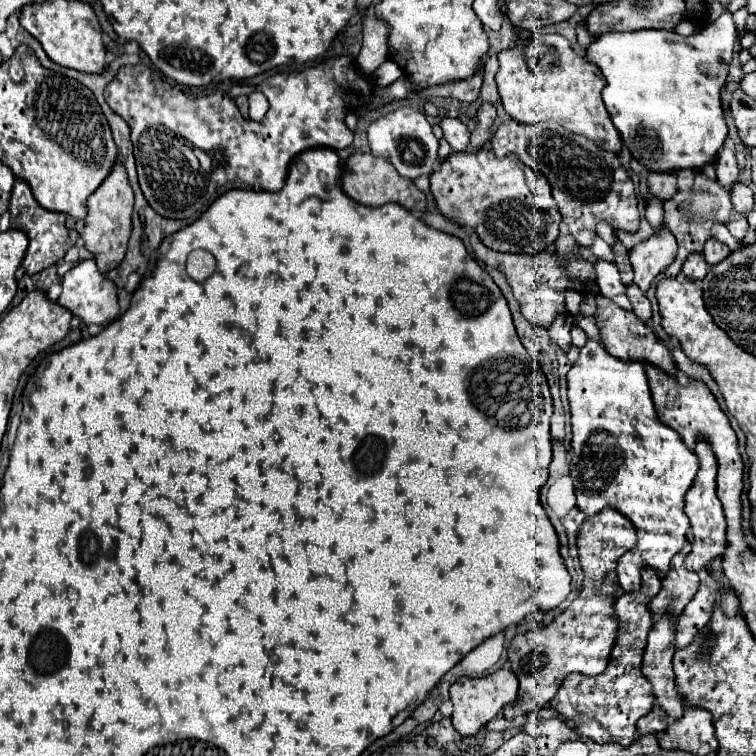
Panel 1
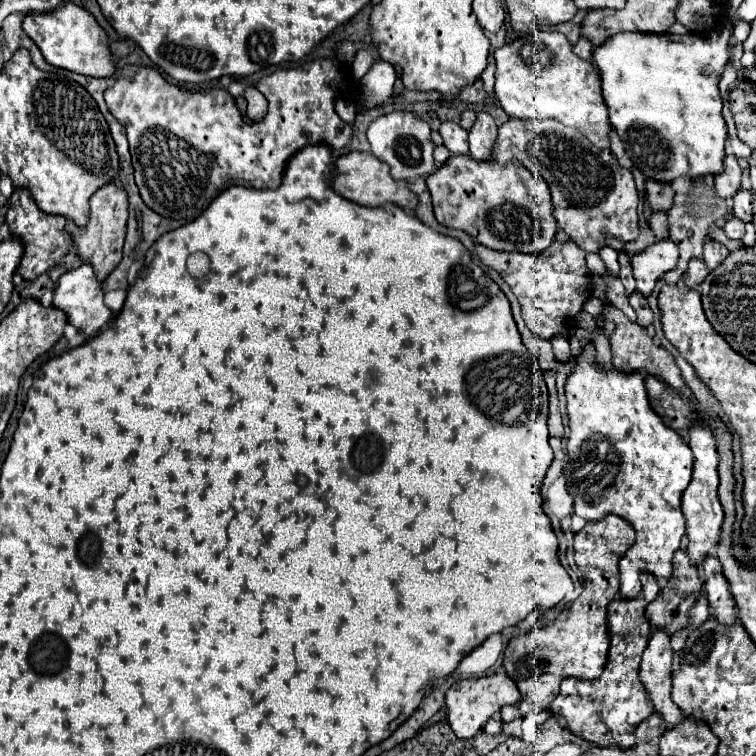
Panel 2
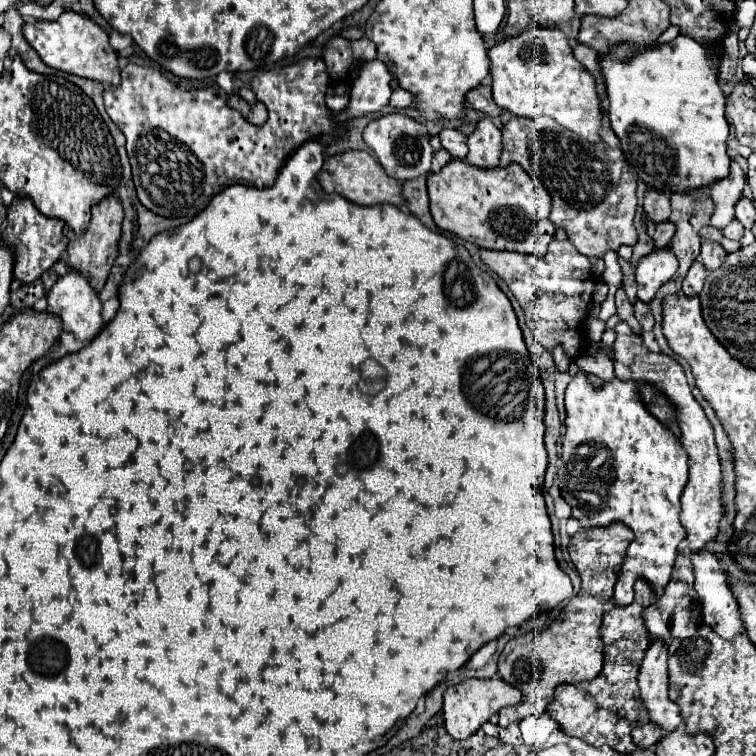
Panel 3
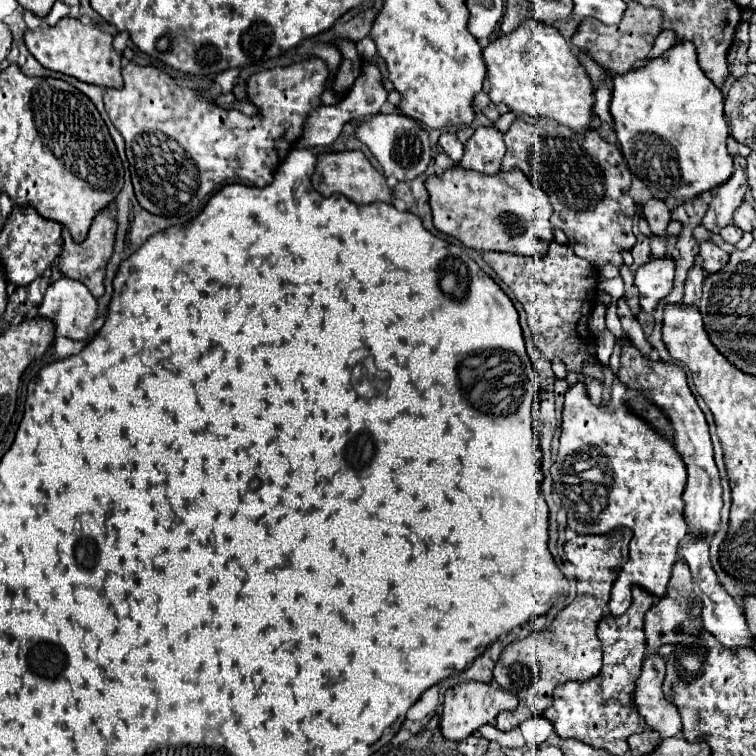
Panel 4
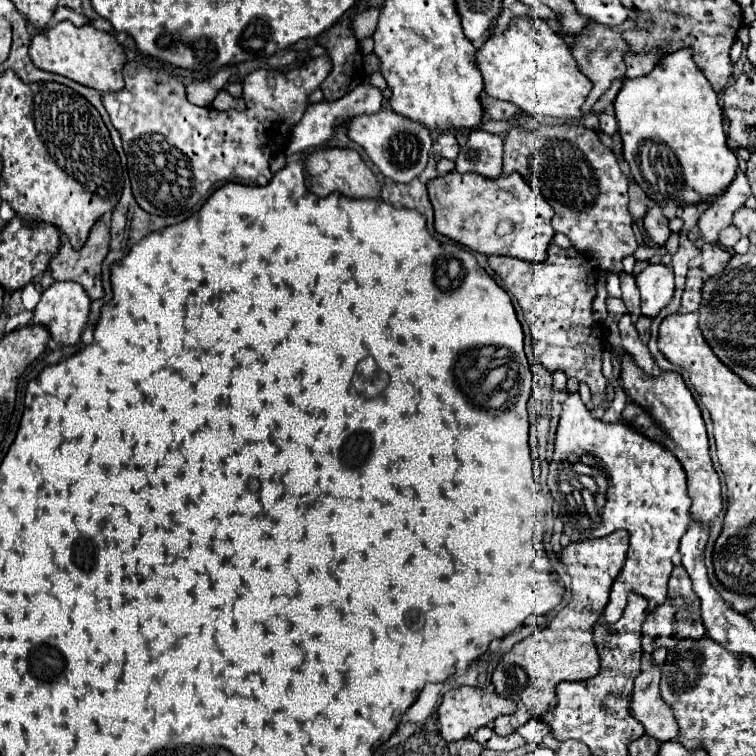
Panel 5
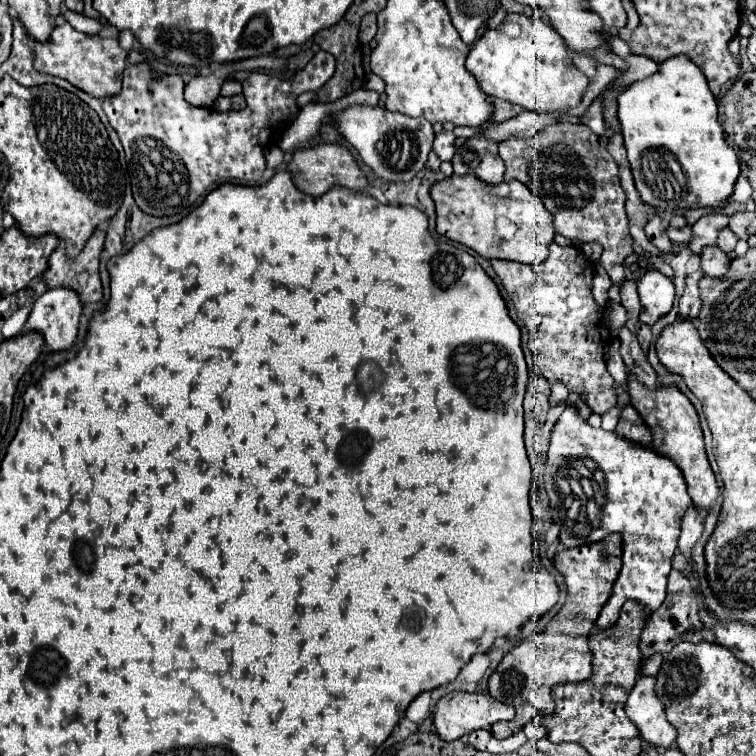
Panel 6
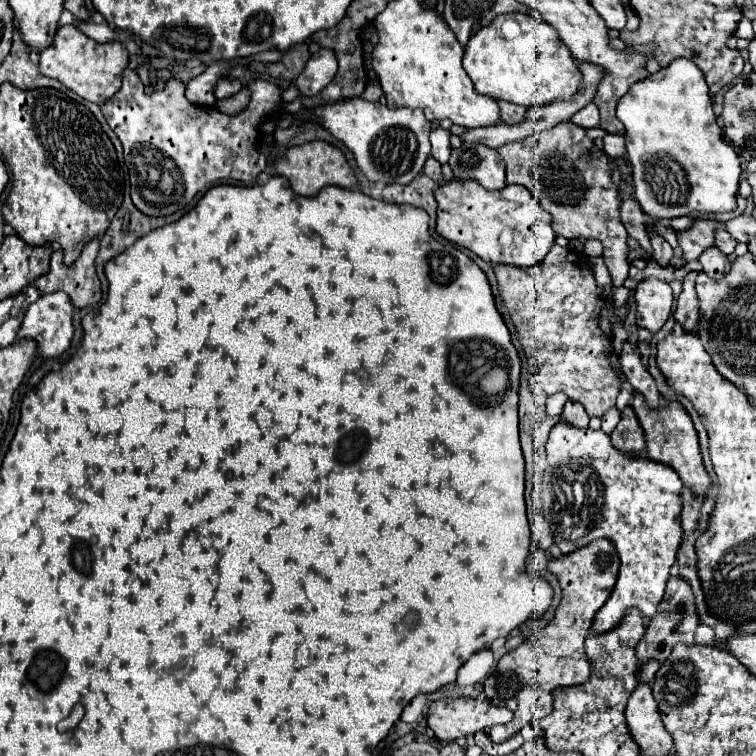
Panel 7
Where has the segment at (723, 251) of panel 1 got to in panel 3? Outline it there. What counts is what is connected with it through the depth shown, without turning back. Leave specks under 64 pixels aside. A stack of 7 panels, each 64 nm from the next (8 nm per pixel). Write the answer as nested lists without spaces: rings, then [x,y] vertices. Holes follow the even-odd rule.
[[[704,240],[700,256],[702,256],[702,264],[706,266],[706,270],[716,270],[716,268],[720,268],[724,264],[726,250],[720,244],[712,242],[712,240]]]

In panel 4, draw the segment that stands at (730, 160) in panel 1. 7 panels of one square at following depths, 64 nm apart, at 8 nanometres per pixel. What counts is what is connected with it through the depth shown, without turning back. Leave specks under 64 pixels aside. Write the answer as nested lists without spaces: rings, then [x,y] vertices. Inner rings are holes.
[[[734,170],[734,174],[720,186],[716,186],[712,194],[710,208],[702,220],[702,226],[706,226],[712,232],[720,232],[724,226],[732,222],[734,210],[744,202],[744,192],[748,190],[748,180],[744,170]]]

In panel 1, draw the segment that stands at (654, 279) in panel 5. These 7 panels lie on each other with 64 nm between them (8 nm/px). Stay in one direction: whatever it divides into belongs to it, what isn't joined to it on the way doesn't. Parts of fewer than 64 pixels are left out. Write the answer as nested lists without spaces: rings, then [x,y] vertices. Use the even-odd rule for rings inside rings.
[[[662,226],[654,232],[648,240],[638,242],[630,250],[630,262],[634,268],[634,284],[646,292],[652,284],[652,280],[670,266],[670,262],[676,256],[676,238],[674,234]]]

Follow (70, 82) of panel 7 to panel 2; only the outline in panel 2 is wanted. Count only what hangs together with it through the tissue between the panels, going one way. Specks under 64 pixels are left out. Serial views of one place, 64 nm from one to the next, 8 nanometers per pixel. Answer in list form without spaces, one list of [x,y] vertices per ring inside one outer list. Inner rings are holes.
[[[60,2],[52,12],[30,12],[22,20],[22,28],[38,44],[46,62],[52,66],[94,78],[110,78],[114,74],[114,62],[106,42],[108,36],[84,6]]]

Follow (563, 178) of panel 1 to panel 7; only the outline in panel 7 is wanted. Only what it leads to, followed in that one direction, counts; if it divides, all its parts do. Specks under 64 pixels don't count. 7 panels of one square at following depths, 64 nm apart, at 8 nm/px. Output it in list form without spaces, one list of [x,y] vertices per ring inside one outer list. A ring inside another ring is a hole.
[[[572,122],[538,132],[518,142],[498,148],[506,162],[506,182],[526,186],[534,198],[552,214],[552,228],[558,236],[598,238],[604,244],[604,264],[610,270],[612,284],[622,286],[628,278],[628,232],[620,220],[620,196],[612,182],[610,156],[594,146],[586,128]]]

